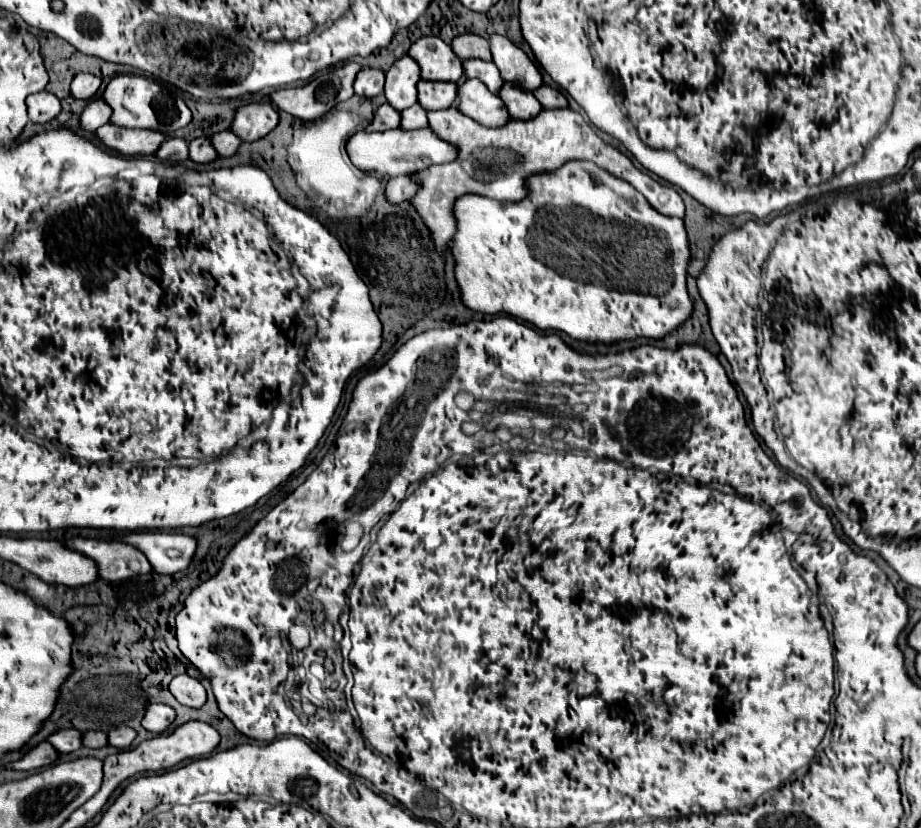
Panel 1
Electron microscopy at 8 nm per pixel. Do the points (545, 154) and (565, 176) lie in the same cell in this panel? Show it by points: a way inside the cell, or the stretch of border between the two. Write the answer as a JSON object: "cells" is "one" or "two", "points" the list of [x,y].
{"cells":"two","points":[[529,195],[527,184],[533,176],[541,176],[544,173],[557,171],[566,163],[591,161],[604,170]]}

